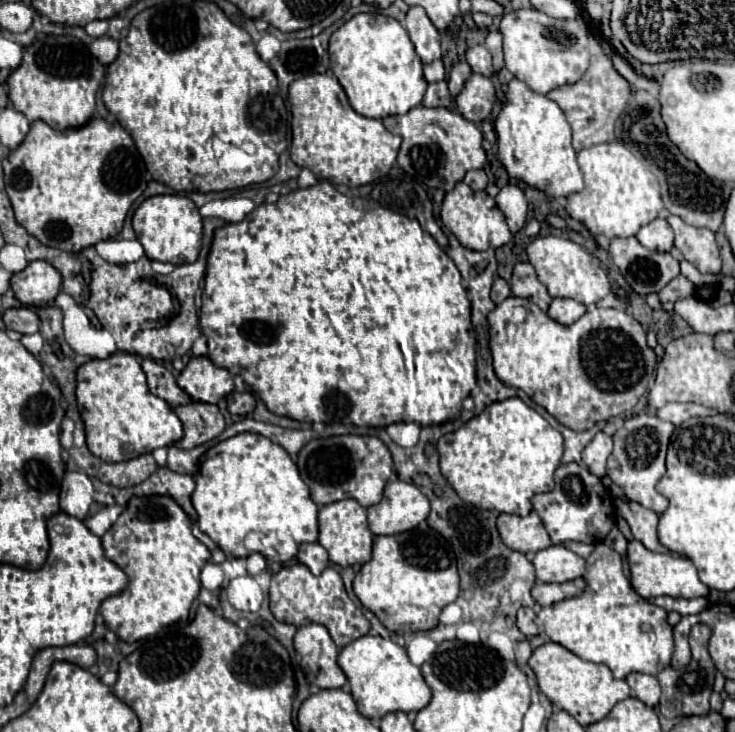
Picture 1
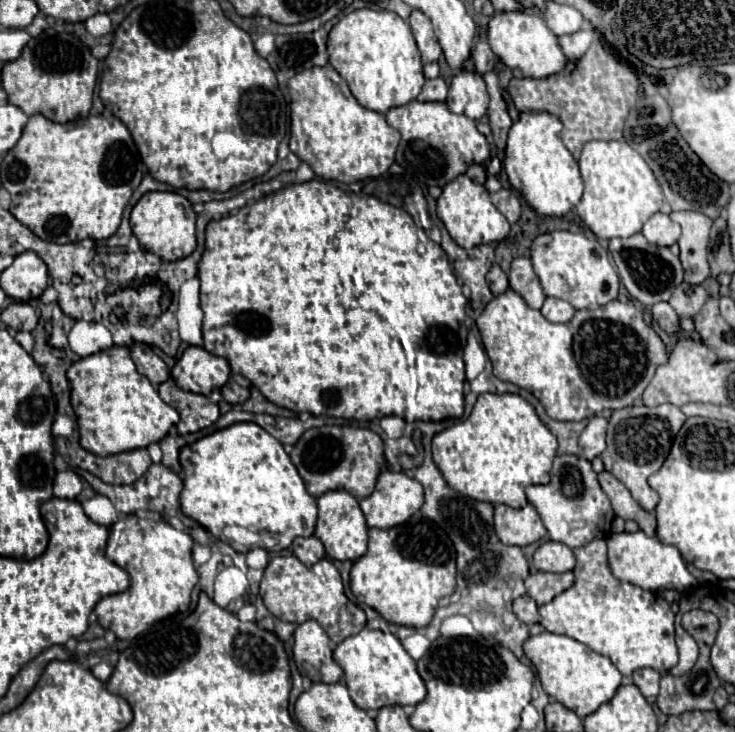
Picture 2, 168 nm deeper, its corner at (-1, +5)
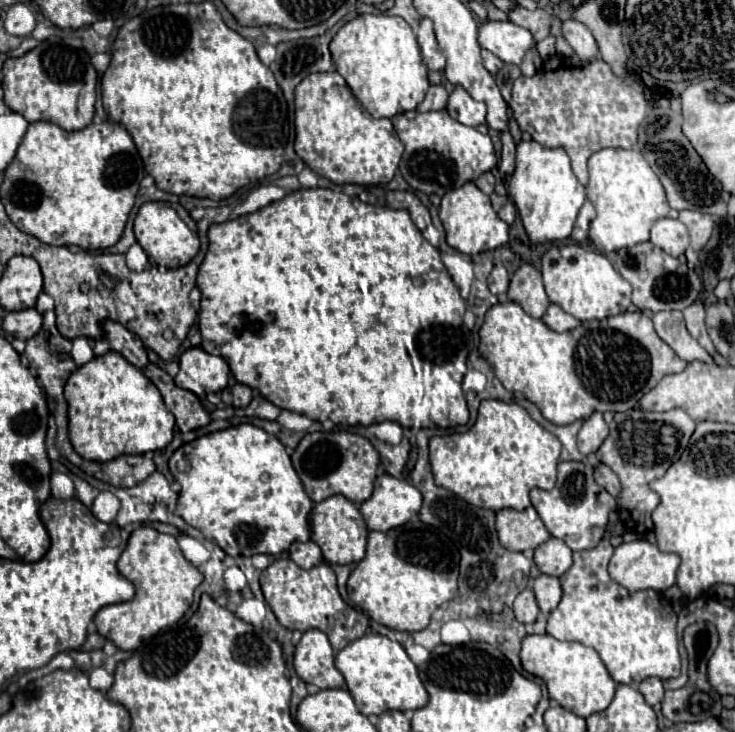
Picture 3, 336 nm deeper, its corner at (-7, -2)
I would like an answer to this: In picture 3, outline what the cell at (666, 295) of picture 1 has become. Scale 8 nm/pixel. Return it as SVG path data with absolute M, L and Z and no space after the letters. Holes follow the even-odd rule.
M693 303L683 311L683 315L685 315L685 323L687 323L687 329L693 335L693 339L701 347L705 347L711 355L717 355L717 351L715 351L715 347L713 347L713 343L707 335L707 327L705 327L705 305L703 303Z

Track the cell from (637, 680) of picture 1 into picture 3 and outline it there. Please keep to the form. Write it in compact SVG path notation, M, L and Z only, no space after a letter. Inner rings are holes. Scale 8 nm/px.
M649 677L639 683L639 691L649 705L657 705L663 699L663 681L659 677Z

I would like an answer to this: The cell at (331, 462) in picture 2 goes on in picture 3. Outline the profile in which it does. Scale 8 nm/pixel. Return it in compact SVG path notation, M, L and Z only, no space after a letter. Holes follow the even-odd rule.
M319 431L307 433L291 455L293 467L301 477L307 495L313 503L321 503L331 495L345 495L351 503L361 505L373 493L373 483L379 465L377 449L361 435L349 431Z

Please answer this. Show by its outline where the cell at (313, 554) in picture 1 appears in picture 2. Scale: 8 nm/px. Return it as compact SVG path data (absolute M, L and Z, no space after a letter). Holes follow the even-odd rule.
M315 536L295 538L293 540L293 552L307 566L313 566L313 564L317 564L319 560L325 558L325 548L323 548L321 540L315 538Z

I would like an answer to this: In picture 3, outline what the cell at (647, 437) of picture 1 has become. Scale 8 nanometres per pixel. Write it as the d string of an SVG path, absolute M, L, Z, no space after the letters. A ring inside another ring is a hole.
M641 409L615 413L609 423L609 437L597 449L597 459L609 465L621 481L621 493L617 499L617 515L623 521L625 529L635 535L645 535L653 531L651 513L659 505L659 495L649 489L649 483L657 477L663 477L665 471L681 457L683 449L689 443L689 437L695 431L695 421L685 415L681 409L671 409L665 413L647 413Z

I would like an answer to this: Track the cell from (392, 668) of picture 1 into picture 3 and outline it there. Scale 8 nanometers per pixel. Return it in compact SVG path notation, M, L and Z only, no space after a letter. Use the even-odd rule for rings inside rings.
M365 633L363 637L351 641L345 649L337 653L335 667L345 677L347 689L363 715L379 715L393 709L421 709L429 701L429 695L417 675L415 663L397 641L391 641L385 635Z

